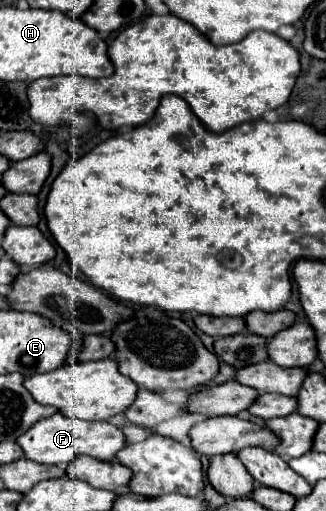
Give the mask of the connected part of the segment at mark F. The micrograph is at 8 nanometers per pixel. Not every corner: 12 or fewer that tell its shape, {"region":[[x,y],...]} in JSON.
{"region":[[54,413],[16,443],[44,465],[112,461],[120,427]]}

